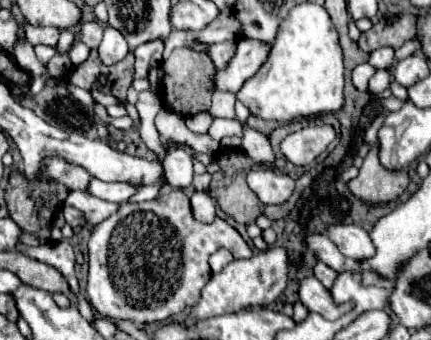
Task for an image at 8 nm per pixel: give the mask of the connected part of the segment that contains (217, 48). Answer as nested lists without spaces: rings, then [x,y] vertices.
[[[222,42],[222,44],[212,44],[210,46],[210,58],[216,64],[216,68],[222,70],[222,66],[226,66],[226,62],[230,62],[230,58],[234,56],[236,50],[236,42]]]

